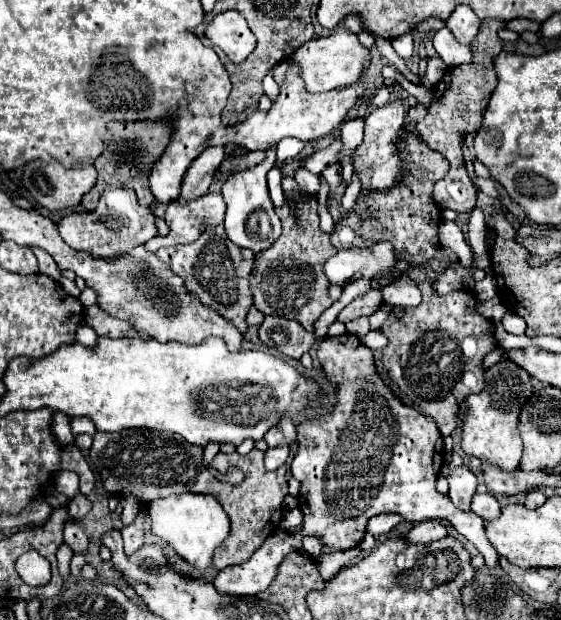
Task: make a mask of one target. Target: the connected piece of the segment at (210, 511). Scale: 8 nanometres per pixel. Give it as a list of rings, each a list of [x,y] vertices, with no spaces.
[[[187,492],[159,498],[149,504],[149,518],[151,532],[169,542],[179,556],[183,556],[189,564],[193,564],[199,570],[205,570],[211,564],[213,550],[229,534],[229,516],[211,494]]]

